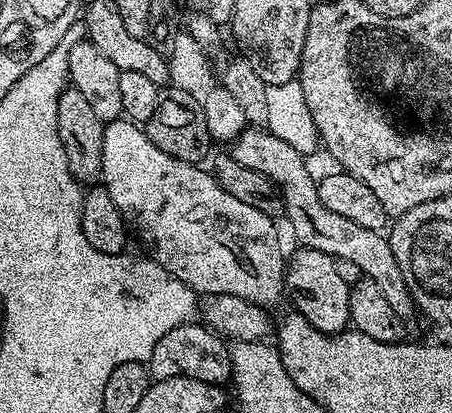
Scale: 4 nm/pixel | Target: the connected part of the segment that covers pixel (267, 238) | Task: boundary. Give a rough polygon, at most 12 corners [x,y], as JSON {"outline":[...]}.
{"outline":[[105,124],[101,186],[203,296],[284,295],[275,220]]}

